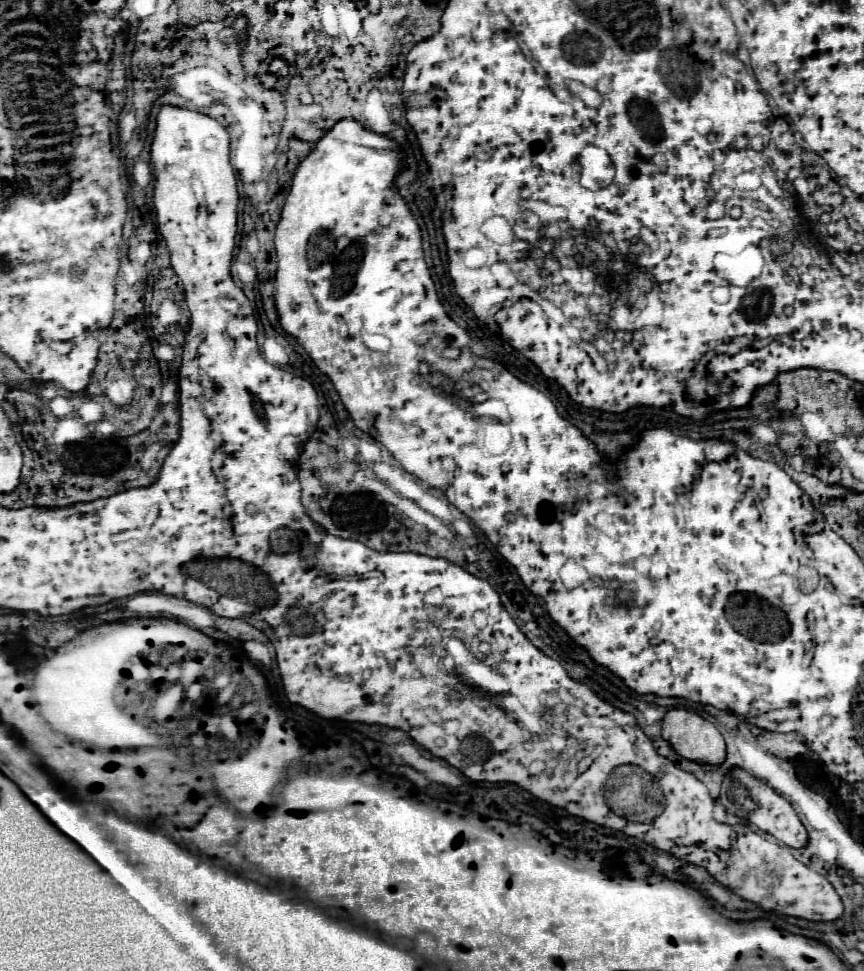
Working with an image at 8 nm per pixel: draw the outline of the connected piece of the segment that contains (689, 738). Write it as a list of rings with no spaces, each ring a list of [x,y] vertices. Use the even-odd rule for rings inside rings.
[[[669,709],[661,721],[663,739],[677,755],[695,763],[719,767],[725,761],[727,747],[717,727],[701,715],[687,709]]]

